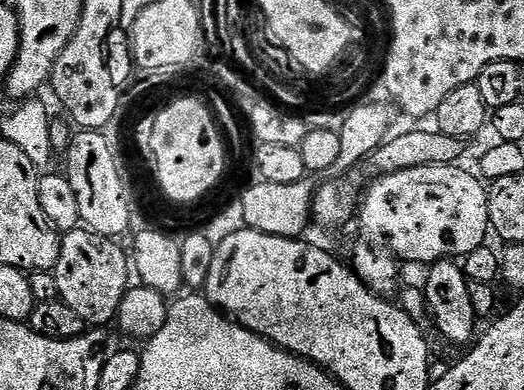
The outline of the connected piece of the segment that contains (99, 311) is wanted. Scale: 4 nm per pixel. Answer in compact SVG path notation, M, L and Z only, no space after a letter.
M85 227L76 228L71 233L63 233L61 238L60 259L52 270L60 300L68 307L72 307L72 311L76 311L76 315L80 315L80 319L84 319L87 326L106 327L109 321L113 322L117 318L120 303L124 299L127 289L132 285L132 281L130 281L130 277L132 279L132 261L127 250L125 253L118 246L119 242L115 238L101 237L98 233L92 233Z

